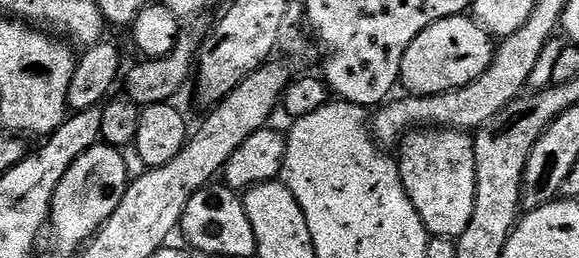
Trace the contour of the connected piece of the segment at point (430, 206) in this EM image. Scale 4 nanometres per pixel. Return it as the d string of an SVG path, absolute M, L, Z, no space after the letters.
M410 129L402 136L396 162L404 189L431 236L457 240L472 221L472 205L476 197L476 157L473 138L465 131L453 129Z

